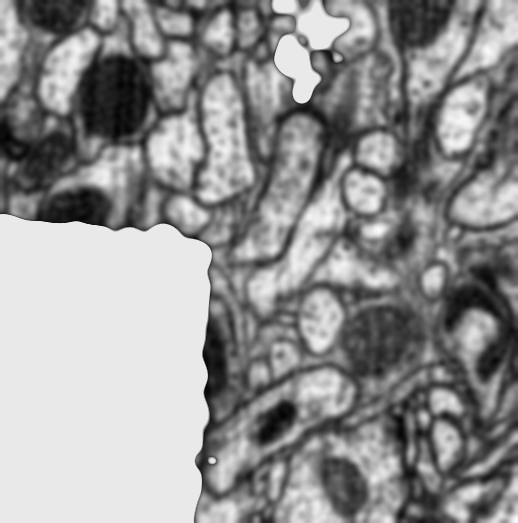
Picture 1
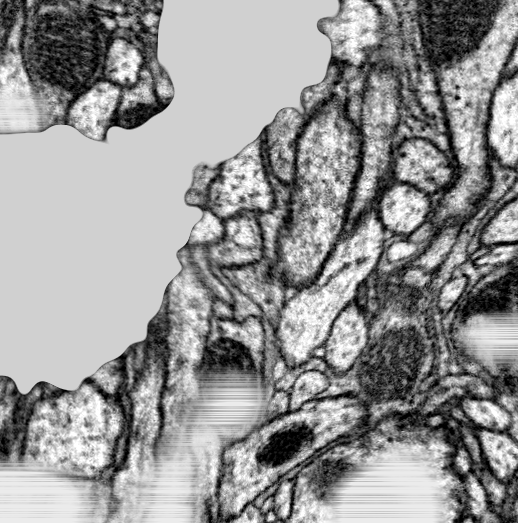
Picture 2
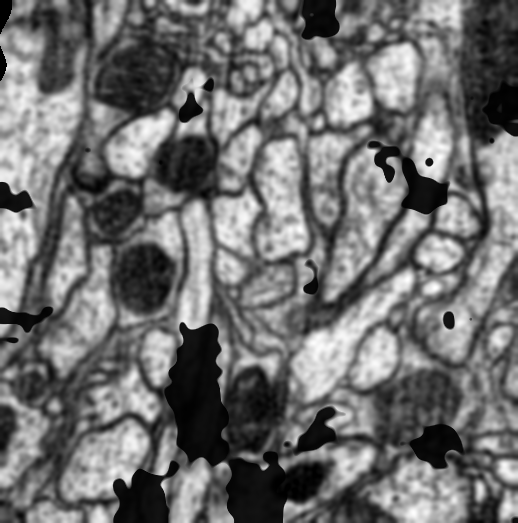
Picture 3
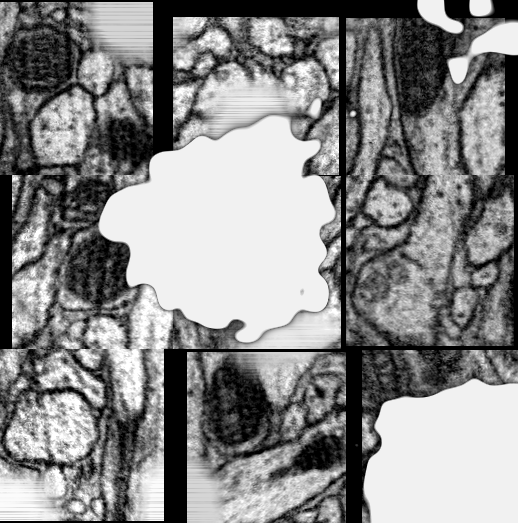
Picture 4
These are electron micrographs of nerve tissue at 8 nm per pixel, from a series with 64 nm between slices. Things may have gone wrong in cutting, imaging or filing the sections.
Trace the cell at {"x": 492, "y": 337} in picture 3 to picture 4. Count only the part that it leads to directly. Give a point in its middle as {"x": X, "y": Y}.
{"x": 463, "y": 303}

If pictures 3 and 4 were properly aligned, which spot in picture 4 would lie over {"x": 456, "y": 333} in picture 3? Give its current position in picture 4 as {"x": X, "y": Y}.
{"x": 408, "y": 297}

